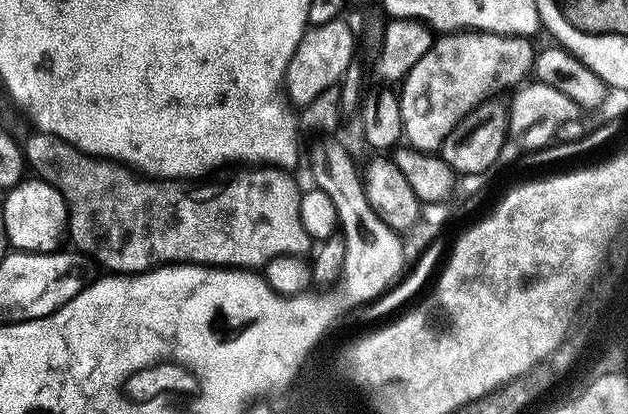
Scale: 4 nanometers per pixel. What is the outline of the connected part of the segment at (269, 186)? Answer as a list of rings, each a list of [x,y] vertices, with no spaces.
[[[32,131],[27,144],[22,145],[26,163],[29,165],[38,179],[52,184],[61,194],[61,198],[67,207],[67,231],[69,240],[76,244],[84,257],[92,256],[95,260],[100,260],[104,264],[104,269],[115,274],[138,274],[149,272],[153,268],[161,268],[173,264],[206,264],[212,268],[245,268],[248,270],[262,269],[273,258],[278,256],[303,256],[310,253],[313,248],[313,241],[309,234],[305,234],[305,226],[301,226],[301,188],[295,185],[295,180],[290,171],[285,168],[273,168],[270,166],[251,166],[248,172],[239,172],[236,176],[228,178],[224,184],[203,184],[207,182],[192,182],[190,180],[157,180],[148,178],[142,174],[136,174],[128,165],[120,164],[111,158],[100,158],[91,156],[88,152],[82,152],[80,148],[75,148],[69,142],[57,138],[52,132]]]

